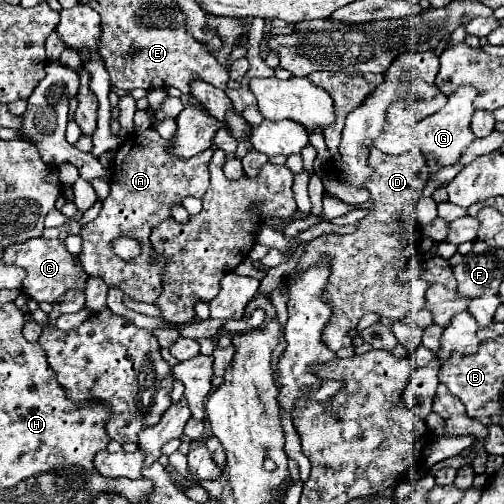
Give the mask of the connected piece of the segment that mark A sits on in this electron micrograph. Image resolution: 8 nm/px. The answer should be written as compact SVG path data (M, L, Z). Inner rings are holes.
M148 129L140 135L132 133L128 139L124 139L112 161L110 195L102 203L100 215L80 231L80 263L84 271L88 275L102 277L108 287L122 289L134 301L154 303L160 293L161 272L165 261L152 261L153 249L148 235L154 225L162 223L162 219L170 215L172 203L180 203L188 195L202 199L210 185L208 163L212 159L212 153L212 149L206 149L198 153L198 157L178 161L166 153L166 141L154 129ZM118 237L134 237L140 243L140 255L131 261L119 258L112 251L112 241Z

